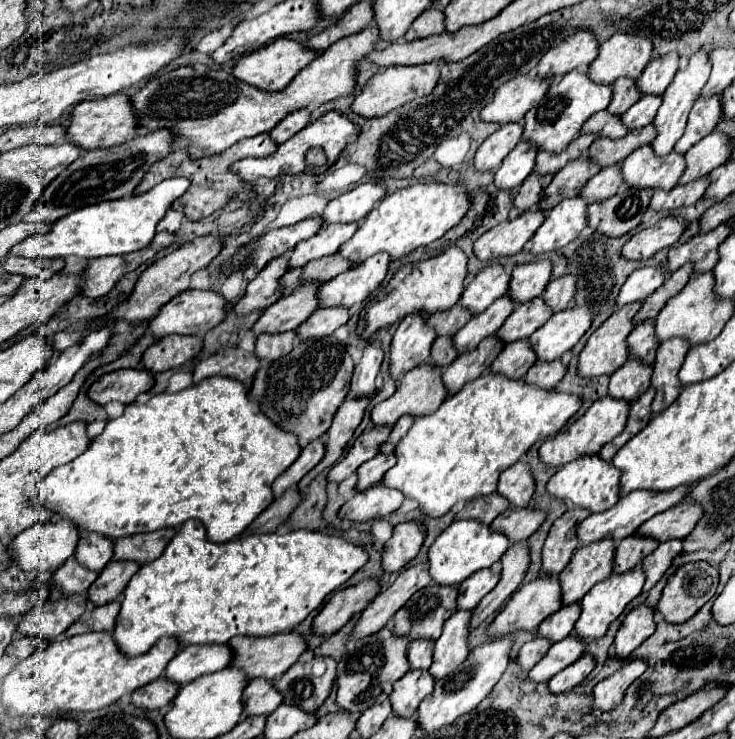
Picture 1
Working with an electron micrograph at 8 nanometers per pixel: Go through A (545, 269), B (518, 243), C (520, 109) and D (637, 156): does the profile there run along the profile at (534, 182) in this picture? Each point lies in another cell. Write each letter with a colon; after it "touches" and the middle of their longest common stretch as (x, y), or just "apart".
A: apart
B: touches (526, 209)
C: apart
D: apart

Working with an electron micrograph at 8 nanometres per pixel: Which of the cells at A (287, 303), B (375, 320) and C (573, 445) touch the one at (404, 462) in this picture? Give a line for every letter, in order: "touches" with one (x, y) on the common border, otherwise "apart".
A: apart
B: apart
C: touches (553, 435)

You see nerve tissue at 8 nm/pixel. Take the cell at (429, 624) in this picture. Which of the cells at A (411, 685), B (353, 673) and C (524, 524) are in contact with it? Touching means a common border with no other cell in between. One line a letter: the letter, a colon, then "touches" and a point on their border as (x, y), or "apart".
A: apart
B: touches (398, 635)
C: apart

